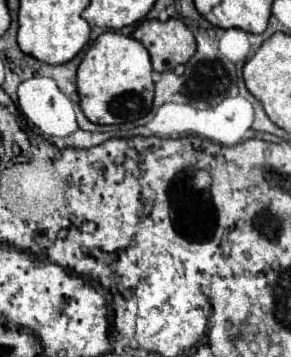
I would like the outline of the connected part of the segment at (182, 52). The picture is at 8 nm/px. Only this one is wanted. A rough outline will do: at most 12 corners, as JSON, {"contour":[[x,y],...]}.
{"contour":[[178,18],[144,20],[132,36],[156,72],[186,64],[194,34]]}

